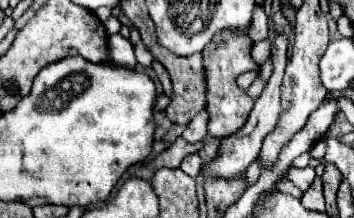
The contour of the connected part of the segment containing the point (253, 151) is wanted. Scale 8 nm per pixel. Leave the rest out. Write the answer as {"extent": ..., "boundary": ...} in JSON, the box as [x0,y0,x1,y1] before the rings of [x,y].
{"extent":[200,35,288,181],"boundary":[[[278,35],[276,45],[274,45],[274,73],[268,79],[266,89],[256,99],[254,109],[252,109],[246,125],[238,133],[234,133],[230,137],[224,137],[220,141],[214,159],[210,163],[206,163],[202,173],[200,173],[200,177],[204,181],[208,181],[208,179],[234,179],[234,177],[242,177],[246,173],[248,165],[258,157],[264,137],[274,129],[274,125],[278,121],[278,115],[280,115],[280,83],[282,83],[282,75],[284,75],[284,67],[286,67],[286,49],[288,49],[288,39]]]}

